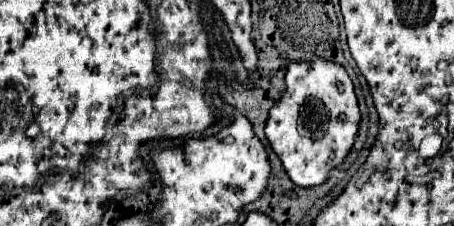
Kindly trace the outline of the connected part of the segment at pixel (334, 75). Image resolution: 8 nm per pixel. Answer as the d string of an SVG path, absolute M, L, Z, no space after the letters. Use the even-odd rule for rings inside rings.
M325 58L289 62L281 98L273 104L265 122L265 136L273 152L279 156L287 176L297 186L307 188L323 184L327 172L347 156L349 148L353 146L359 120L361 114L353 92L353 82L341 64ZM317 132L319 138L301 136Z

